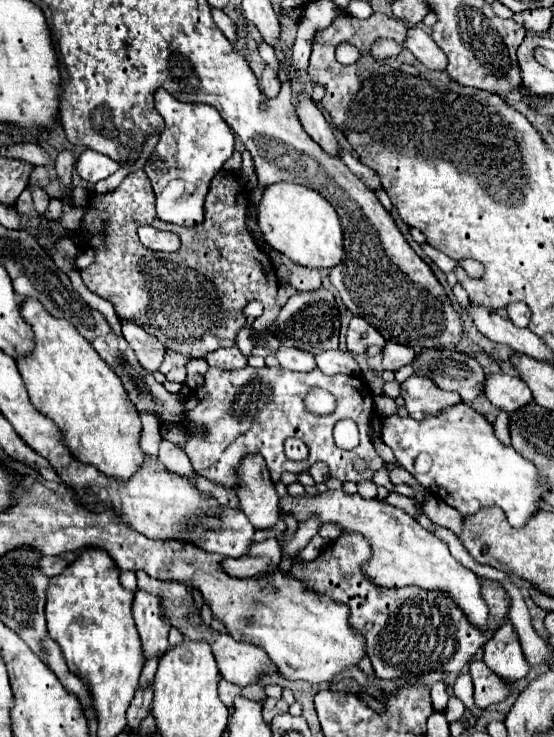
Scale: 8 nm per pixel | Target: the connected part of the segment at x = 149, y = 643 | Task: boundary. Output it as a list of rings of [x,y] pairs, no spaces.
[[[138,590],[132,610],[146,660],[154,656],[156,658],[164,656],[170,648],[168,646],[170,624],[164,618],[160,618],[160,600],[156,600],[156,596],[148,596],[146,592]]]

